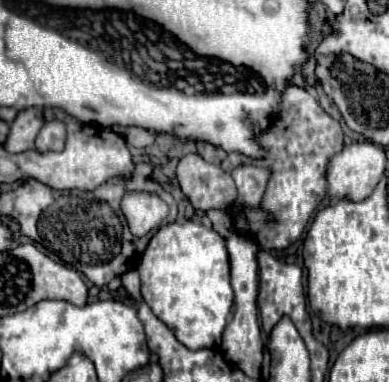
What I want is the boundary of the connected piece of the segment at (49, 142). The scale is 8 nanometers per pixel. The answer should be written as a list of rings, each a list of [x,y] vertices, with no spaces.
[[[51,120],[47,122],[39,136],[37,136],[37,142],[35,142],[35,148],[39,152],[47,152],[47,150],[61,150],[65,146],[65,134],[67,134],[67,128],[65,128],[65,122],[61,120]]]

